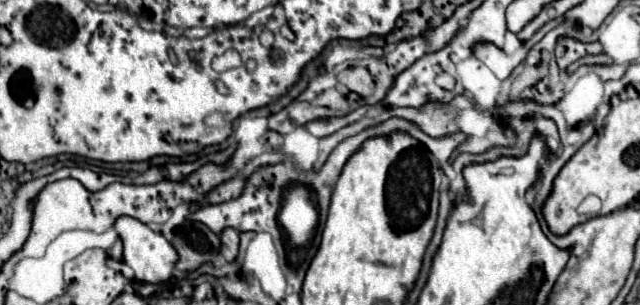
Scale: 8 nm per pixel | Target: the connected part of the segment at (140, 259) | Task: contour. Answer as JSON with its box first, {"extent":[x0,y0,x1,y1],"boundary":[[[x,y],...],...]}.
{"extent":[113,217,177,283],"boundary":[[[119,217],[113,225],[113,229],[117,231],[117,235],[123,241],[123,261],[133,269],[135,279],[143,281],[143,283],[163,283],[169,281],[173,275],[173,267],[177,261],[177,251],[173,249],[173,245],[161,235],[151,231],[145,223],[133,219],[133,217]]]}

